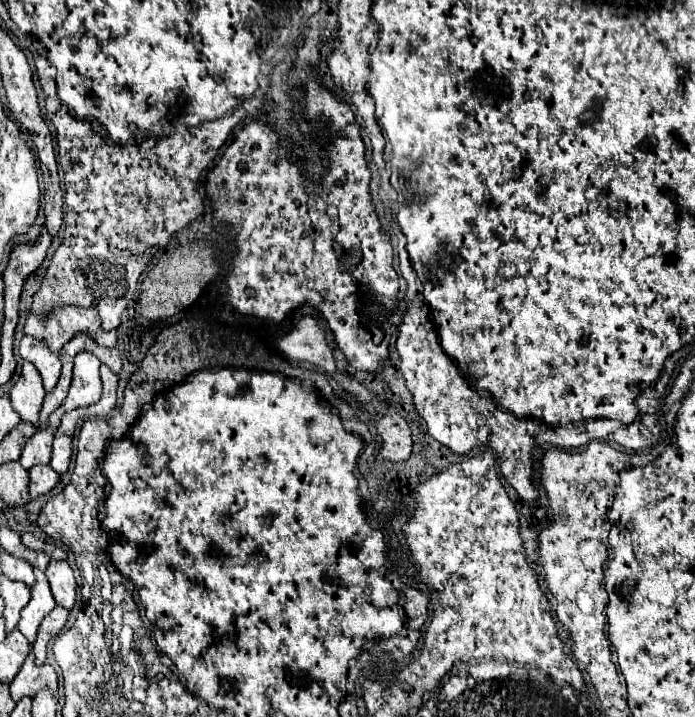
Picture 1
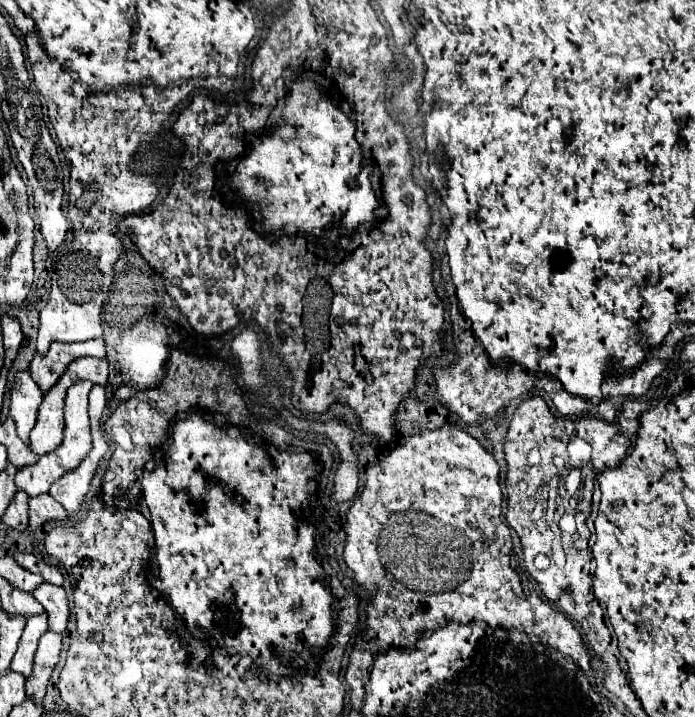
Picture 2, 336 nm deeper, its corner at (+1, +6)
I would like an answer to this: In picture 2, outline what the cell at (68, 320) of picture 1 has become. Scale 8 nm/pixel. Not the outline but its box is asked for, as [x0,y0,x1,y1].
[31,338,105,392]

